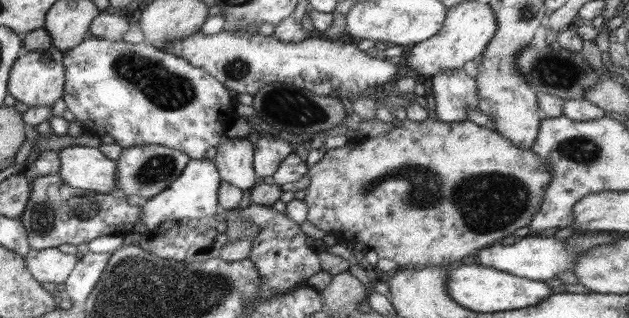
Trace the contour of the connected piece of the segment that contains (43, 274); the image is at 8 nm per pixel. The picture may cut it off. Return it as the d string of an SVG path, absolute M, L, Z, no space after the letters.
M48 248L42 251L30 250L24 260L30 273L42 285L44 283L59 285L69 279L80 258L74 254L64 254L58 248Z

